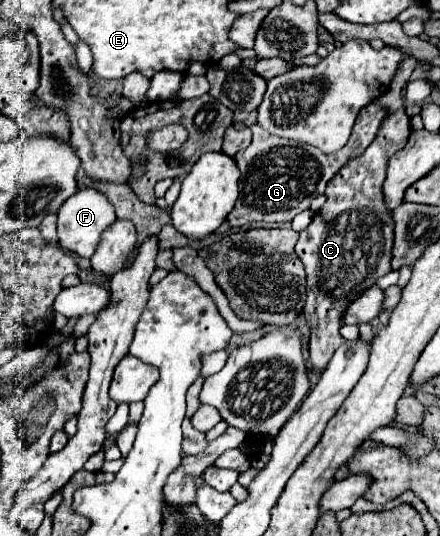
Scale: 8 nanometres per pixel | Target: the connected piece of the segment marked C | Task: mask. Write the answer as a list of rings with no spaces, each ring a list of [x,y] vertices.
[[[407,56],[393,78],[389,90],[379,98],[387,106],[389,114],[379,128],[377,138],[371,146],[345,164],[327,184],[327,202],[313,216],[313,222],[299,234],[295,252],[305,266],[307,274],[307,300],[303,314],[311,324],[309,358],[315,370],[323,370],[331,360],[333,352],[345,342],[339,334],[343,310],[359,296],[365,288],[373,286],[377,278],[391,272],[391,246],[393,246],[393,224],[391,212],[383,204],[383,180],[387,162],[393,152],[399,152],[409,138],[411,124],[405,114],[405,102],[401,90],[409,82],[415,70],[415,58]]]

